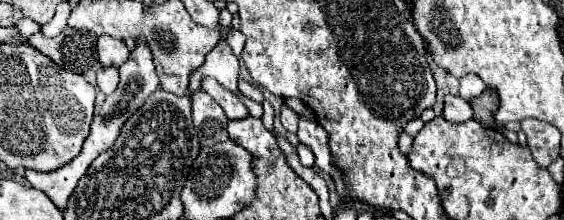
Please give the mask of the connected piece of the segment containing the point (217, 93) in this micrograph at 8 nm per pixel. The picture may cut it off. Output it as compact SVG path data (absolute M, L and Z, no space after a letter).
M211 77L203 79L201 89L207 91L207 93L223 107L223 111L225 111L225 115L227 115L229 119L245 119L245 117L249 115L249 111L247 111L247 107L243 105L243 101L241 101L235 93L227 91L225 87L221 87L215 79L211 79Z

